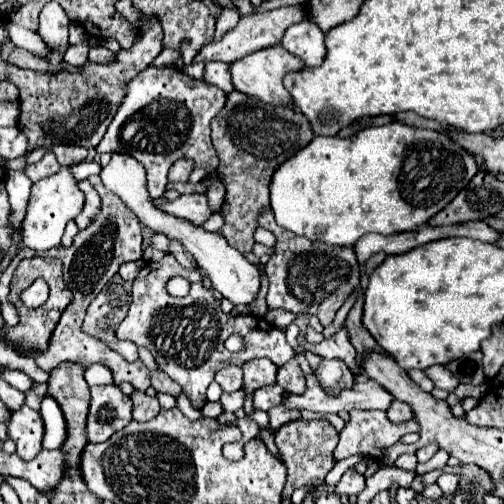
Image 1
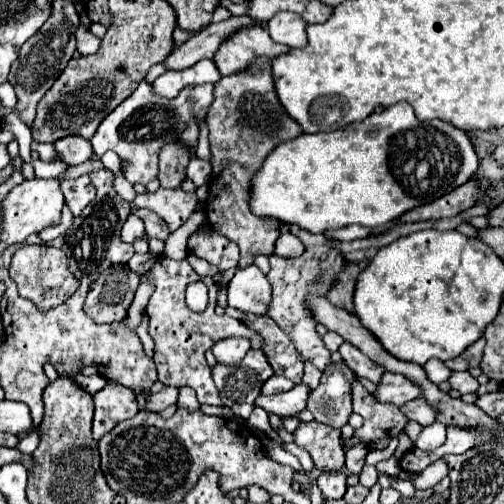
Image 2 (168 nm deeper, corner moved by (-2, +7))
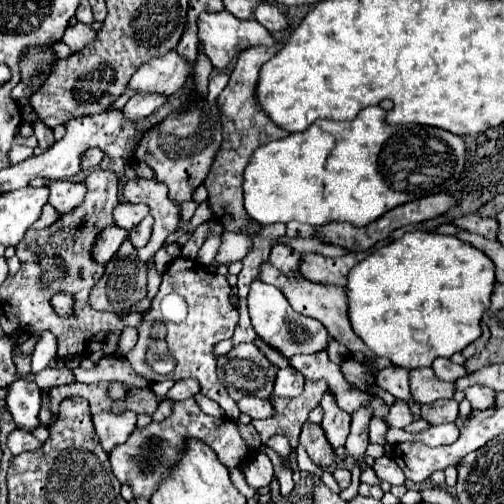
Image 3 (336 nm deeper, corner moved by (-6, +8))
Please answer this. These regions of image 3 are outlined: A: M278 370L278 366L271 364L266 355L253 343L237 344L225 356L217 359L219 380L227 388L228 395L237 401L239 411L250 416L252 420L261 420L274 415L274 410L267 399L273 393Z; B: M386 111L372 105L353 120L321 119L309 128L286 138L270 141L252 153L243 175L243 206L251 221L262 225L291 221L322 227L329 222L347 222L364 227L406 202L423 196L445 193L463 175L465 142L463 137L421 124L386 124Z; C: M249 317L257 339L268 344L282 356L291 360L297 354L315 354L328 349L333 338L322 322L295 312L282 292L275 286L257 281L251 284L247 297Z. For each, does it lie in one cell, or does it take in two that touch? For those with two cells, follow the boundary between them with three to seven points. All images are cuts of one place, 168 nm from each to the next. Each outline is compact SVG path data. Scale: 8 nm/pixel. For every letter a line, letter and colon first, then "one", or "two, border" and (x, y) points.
A: two, border (266, 399), (246, 395), (237, 401)
B: one
C: one

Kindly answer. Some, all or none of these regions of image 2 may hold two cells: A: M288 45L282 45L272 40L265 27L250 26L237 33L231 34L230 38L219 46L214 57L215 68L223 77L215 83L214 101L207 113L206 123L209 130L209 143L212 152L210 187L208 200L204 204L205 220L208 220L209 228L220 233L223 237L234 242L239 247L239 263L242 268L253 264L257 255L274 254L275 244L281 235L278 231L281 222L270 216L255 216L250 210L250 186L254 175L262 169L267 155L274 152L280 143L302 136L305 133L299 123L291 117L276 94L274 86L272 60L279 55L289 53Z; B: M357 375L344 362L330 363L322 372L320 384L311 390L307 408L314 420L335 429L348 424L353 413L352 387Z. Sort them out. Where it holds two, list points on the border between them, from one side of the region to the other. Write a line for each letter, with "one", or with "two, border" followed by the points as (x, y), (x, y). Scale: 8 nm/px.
A: two, border (271, 61), (265, 57), (259, 57), (241, 72), (223, 76)
B: one

